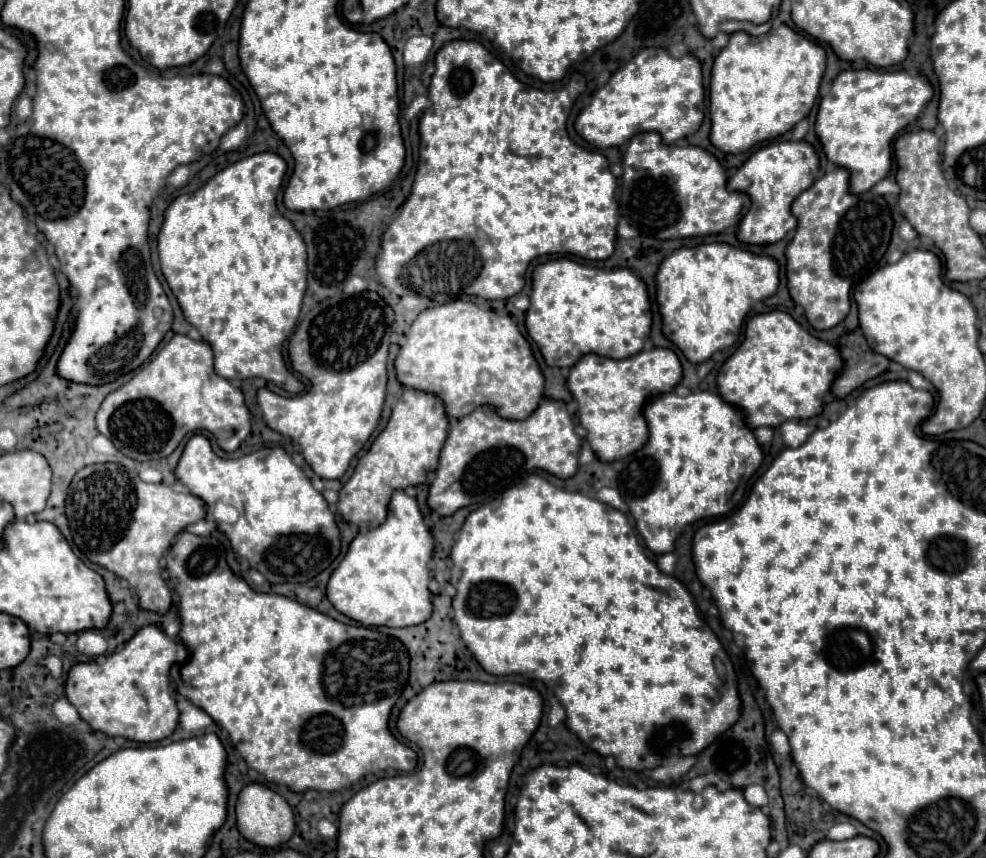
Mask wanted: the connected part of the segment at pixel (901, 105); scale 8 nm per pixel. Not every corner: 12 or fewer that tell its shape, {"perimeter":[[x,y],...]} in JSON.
{"perimeter":[[840,72],[814,130],[826,158],[868,192],[894,136],[934,90],[924,76]]}

